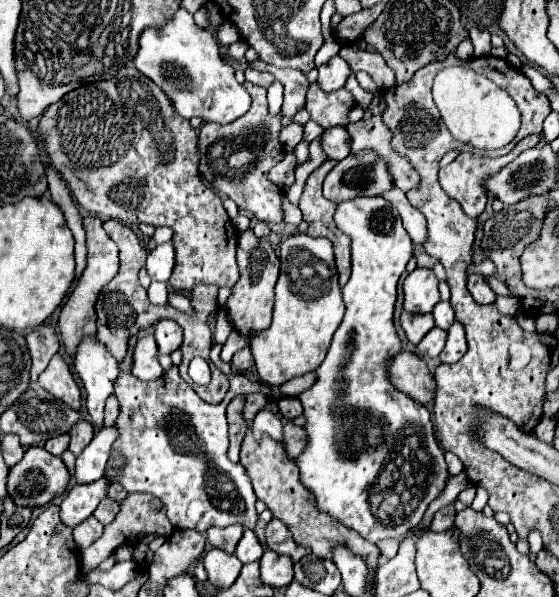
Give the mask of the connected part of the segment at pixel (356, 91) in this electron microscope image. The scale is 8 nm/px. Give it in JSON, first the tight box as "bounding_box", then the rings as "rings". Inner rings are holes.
{"bounding_box":[345,74,373,108],"rings":[[[353,74],[349,76],[349,80],[347,80],[347,84],[345,84],[345,86],[347,86],[347,88],[351,88],[353,96],[357,98],[357,106],[363,106],[363,108],[367,108],[367,106],[369,106],[369,102],[371,102],[373,94],[365,92],[365,90],[359,86],[359,82],[355,80],[355,76],[353,76]]]}

